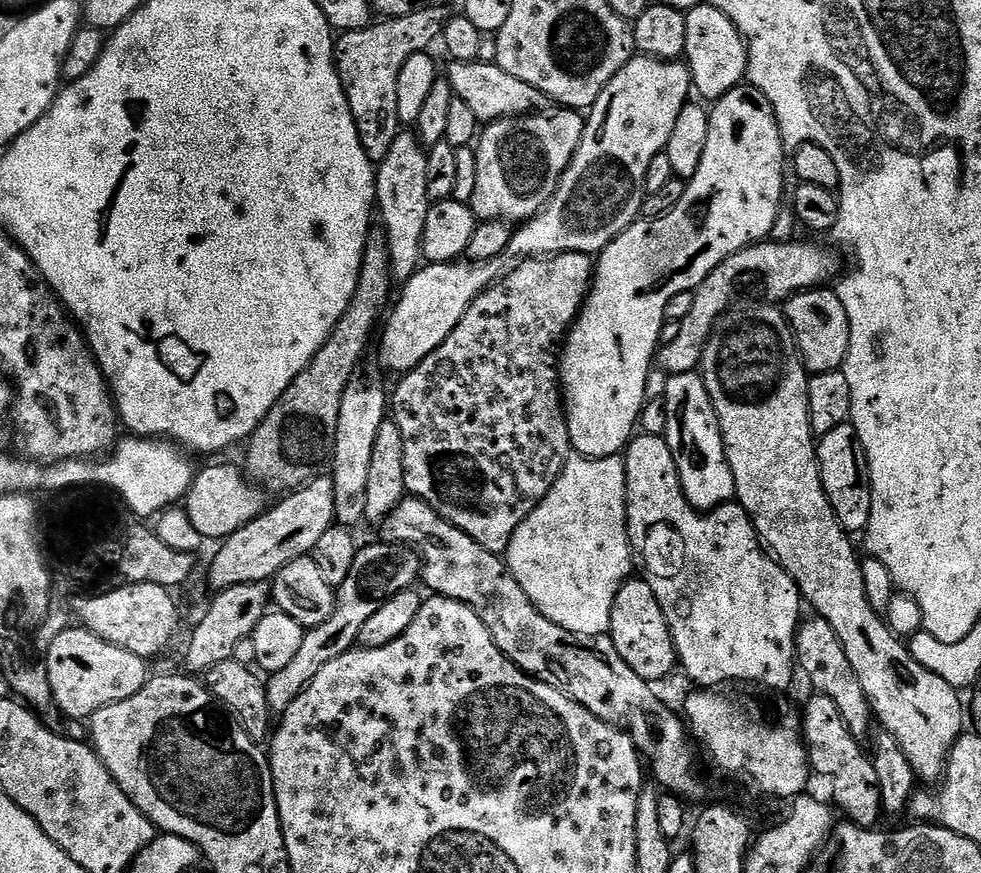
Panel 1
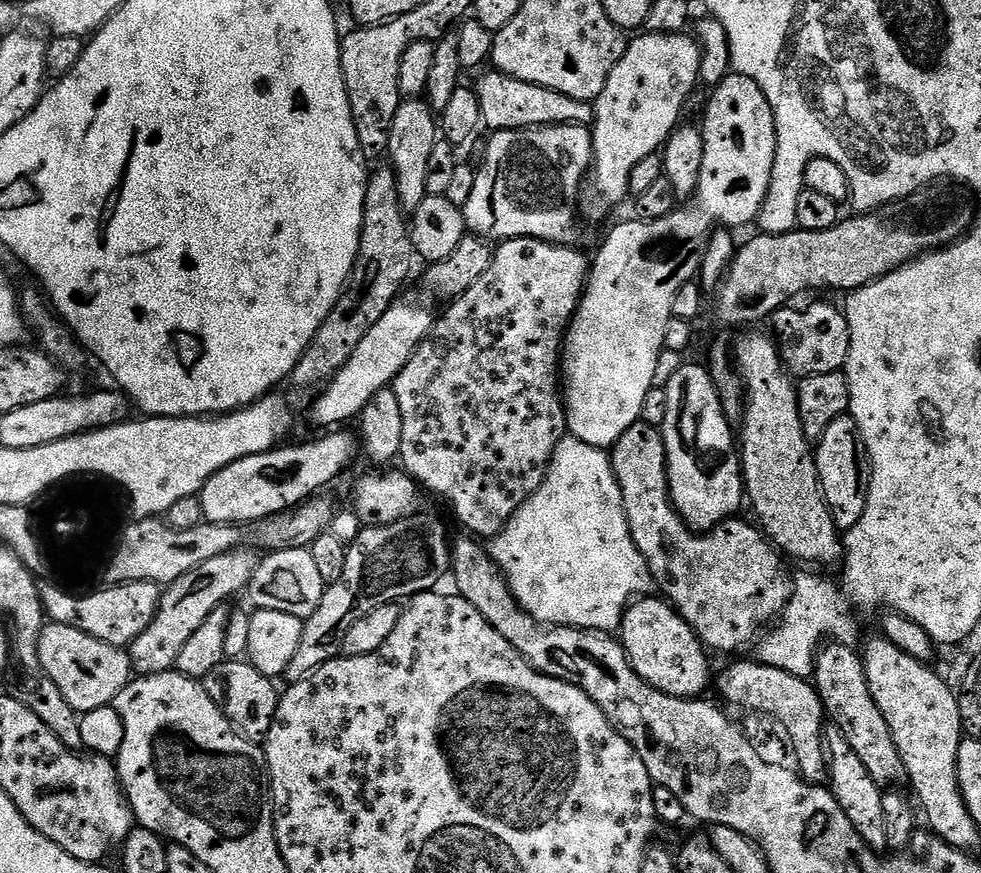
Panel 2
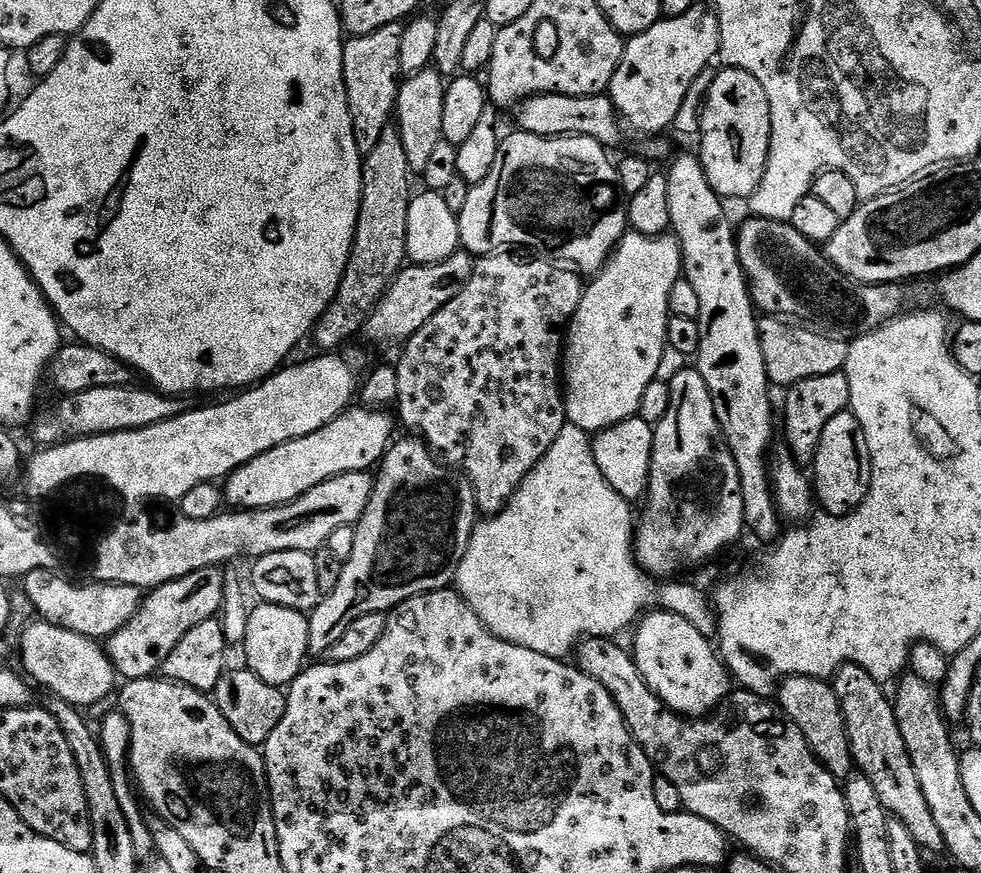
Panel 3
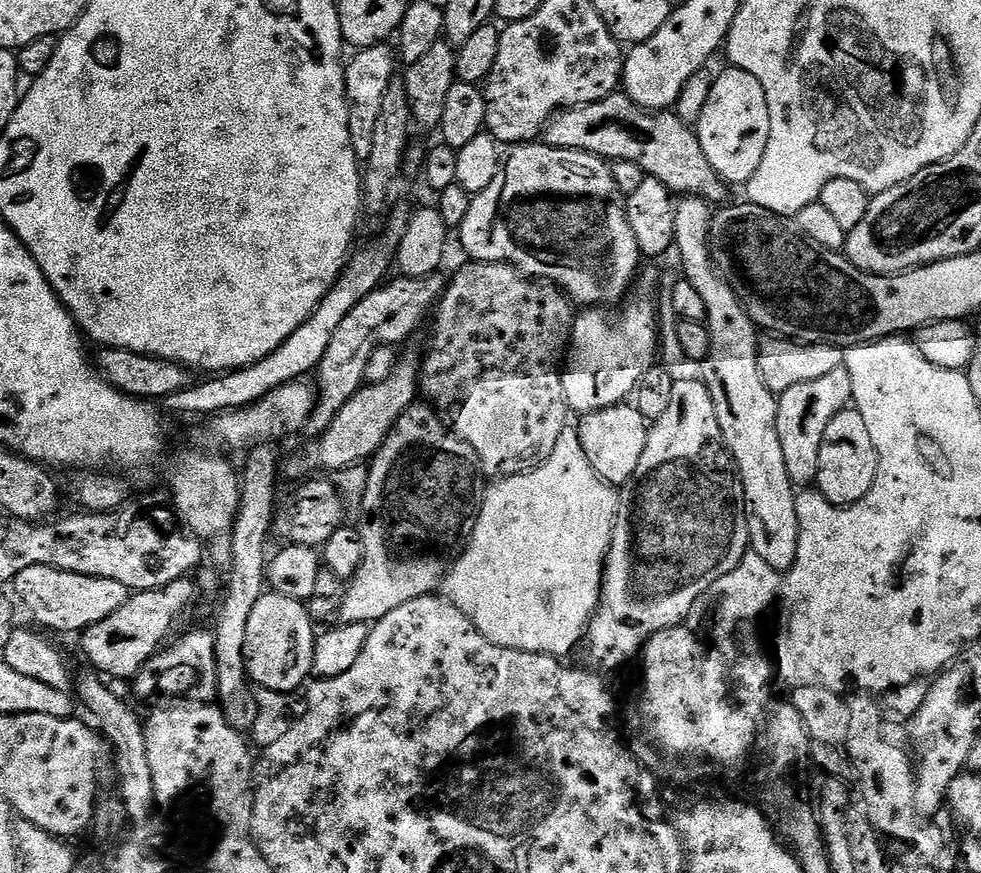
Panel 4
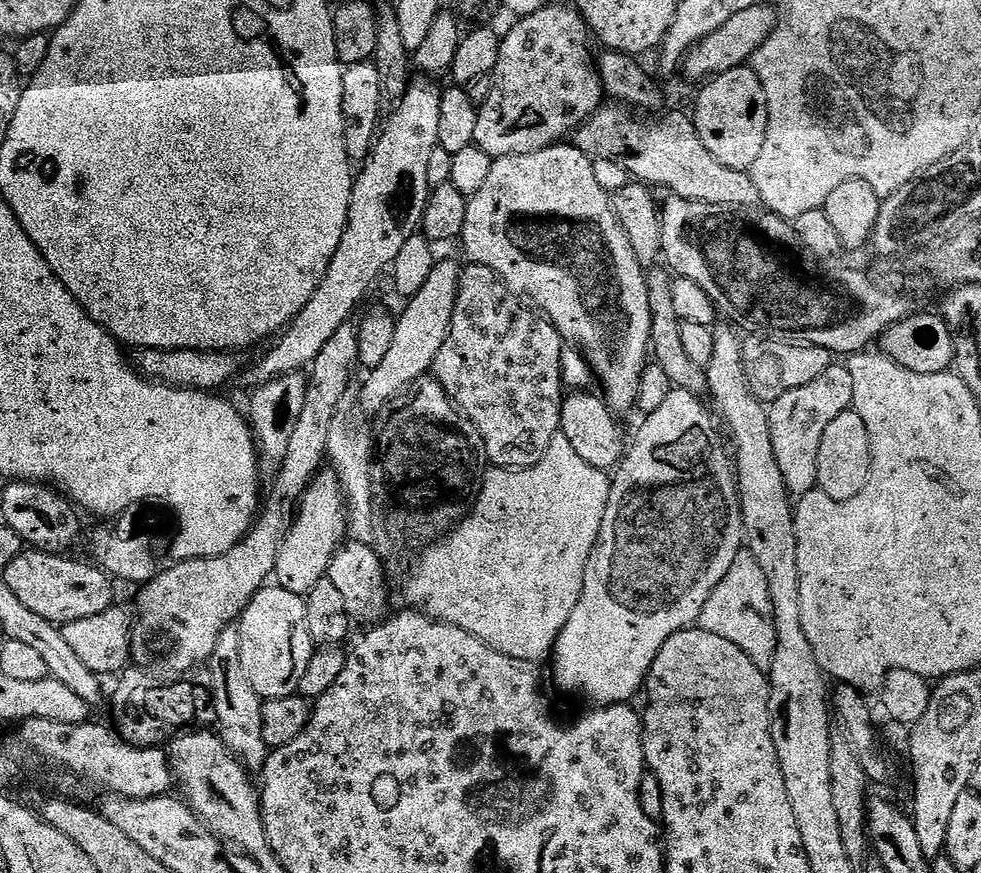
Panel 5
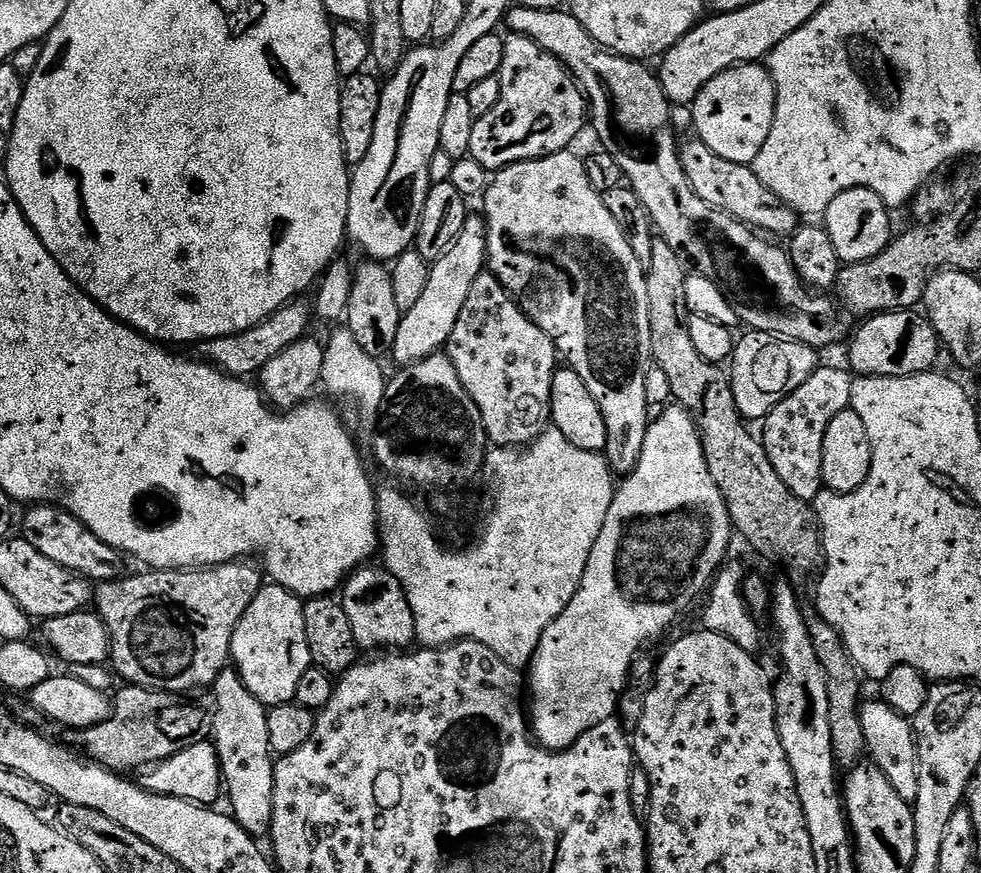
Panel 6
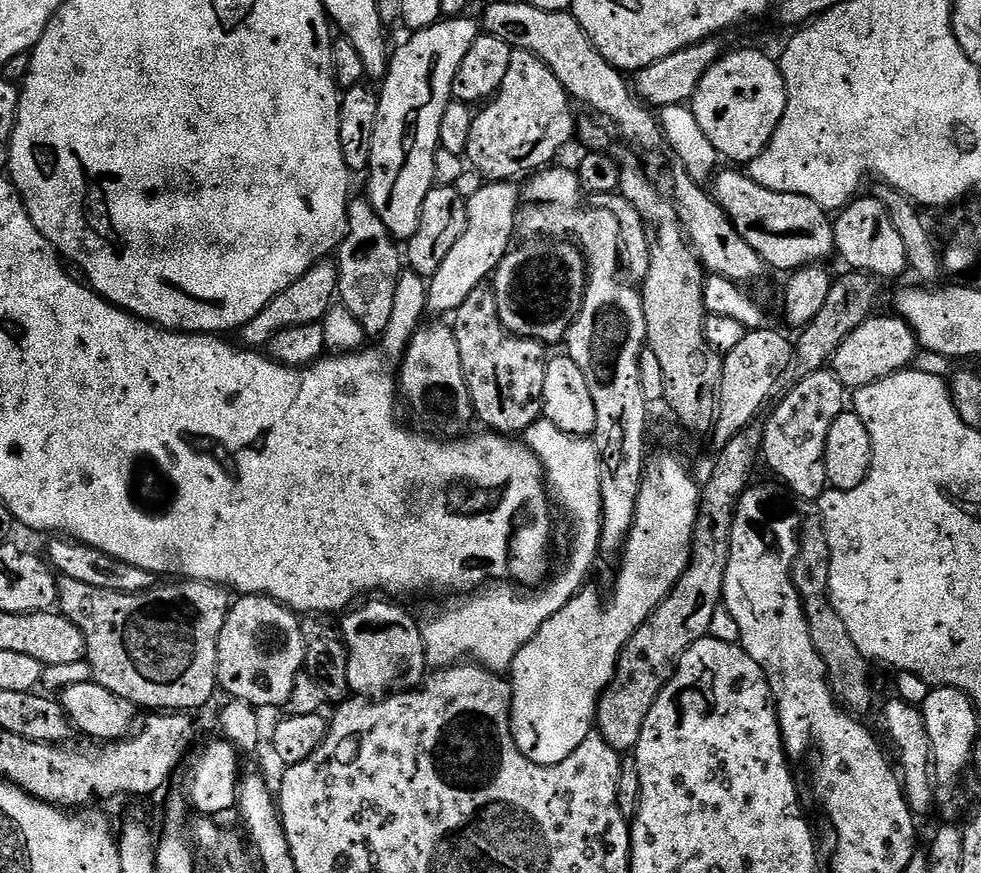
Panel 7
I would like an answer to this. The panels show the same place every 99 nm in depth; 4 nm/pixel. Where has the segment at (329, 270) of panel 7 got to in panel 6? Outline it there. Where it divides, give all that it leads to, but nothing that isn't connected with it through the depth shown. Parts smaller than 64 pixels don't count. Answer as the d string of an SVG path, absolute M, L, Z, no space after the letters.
M297 298L290 304L283 304L277 312L270 314L270 318L245 332L203 341L198 348L199 359L211 364L213 368L219 368L227 376L255 377L262 370L262 366L266 366L266 362L271 362L275 356L282 354L286 346L294 346L294 342L309 335L311 328L308 327L314 324L314 308L306 301L307 299Z

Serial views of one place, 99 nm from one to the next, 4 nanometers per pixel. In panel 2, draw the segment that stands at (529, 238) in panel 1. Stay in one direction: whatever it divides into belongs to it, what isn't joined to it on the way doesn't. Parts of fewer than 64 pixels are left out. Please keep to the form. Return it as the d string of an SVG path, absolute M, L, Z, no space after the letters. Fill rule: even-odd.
M657 32L640 35L644 36L625 47L622 58L614 66L614 70L610 70L610 78L606 78L602 94L594 101L594 115L590 125L594 167L590 172L590 183L583 189L583 199L578 204L583 219L585 216L588 220L604 220L624 199L629 199L630 170L634 170L634 166L638 166L642 158L657 155L668 143L681 123L680 115L683 114L692 91L696 84L701 83L701 47L691 35L671 36ZM393 304L370 329L370 334L362 338L358 350L350 354L350 362L346 362L346 366L342 366L342 370L338 370L338 374L319 393L321 396L312 408L313 418L324 430L333 426L344 426L347 420L355 421L366 402L370 402L370 398L374 398L378 390L389 387L395 381L396 375L404 369L406 362L410 362L414 350L432 331L433 323L434 316L416 304Z

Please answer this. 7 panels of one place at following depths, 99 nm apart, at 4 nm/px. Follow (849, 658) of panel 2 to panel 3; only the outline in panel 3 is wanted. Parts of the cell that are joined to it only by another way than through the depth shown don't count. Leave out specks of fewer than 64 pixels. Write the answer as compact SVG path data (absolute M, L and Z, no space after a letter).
M843 664L836 671L834 687L846 722L852 762L859 775L870 780L888 816L900 820L902 826L910 830L920 849L928 854L943 853L945 846L942 830L938 830L938 822L934 822L934 814L930 814L926 794L922 794L922 786L918 786L918 774L914 774L914 762L910 762L906 742L902 742L896 709L893 701L884 697L880 689L883 688L881 681L862 670L862 666Z

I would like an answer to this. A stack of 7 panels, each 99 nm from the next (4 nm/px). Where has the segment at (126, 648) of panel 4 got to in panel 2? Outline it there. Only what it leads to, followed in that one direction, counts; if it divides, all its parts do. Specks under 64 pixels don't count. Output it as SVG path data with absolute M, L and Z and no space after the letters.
M241 546L202 562L196 569L182 574L172 584L167 585L166 591L161 595L160 605L150 622L150 626L146 626L146 630L142 630L142 634L138 634L138 638L134 638L134 642L128 645L126 649L128 657L132 659L133 669L141 676L153 676L154 674L173 671L176 668L176 660L179 658L182 648L193 637L194 632L210 618L210 614L215 608L227 605L229 603L227 600L231 596L238 595L251 582L252 575L254 577L257 575L261 563L262 560L259 555L256 557L248 549L248 546Z

